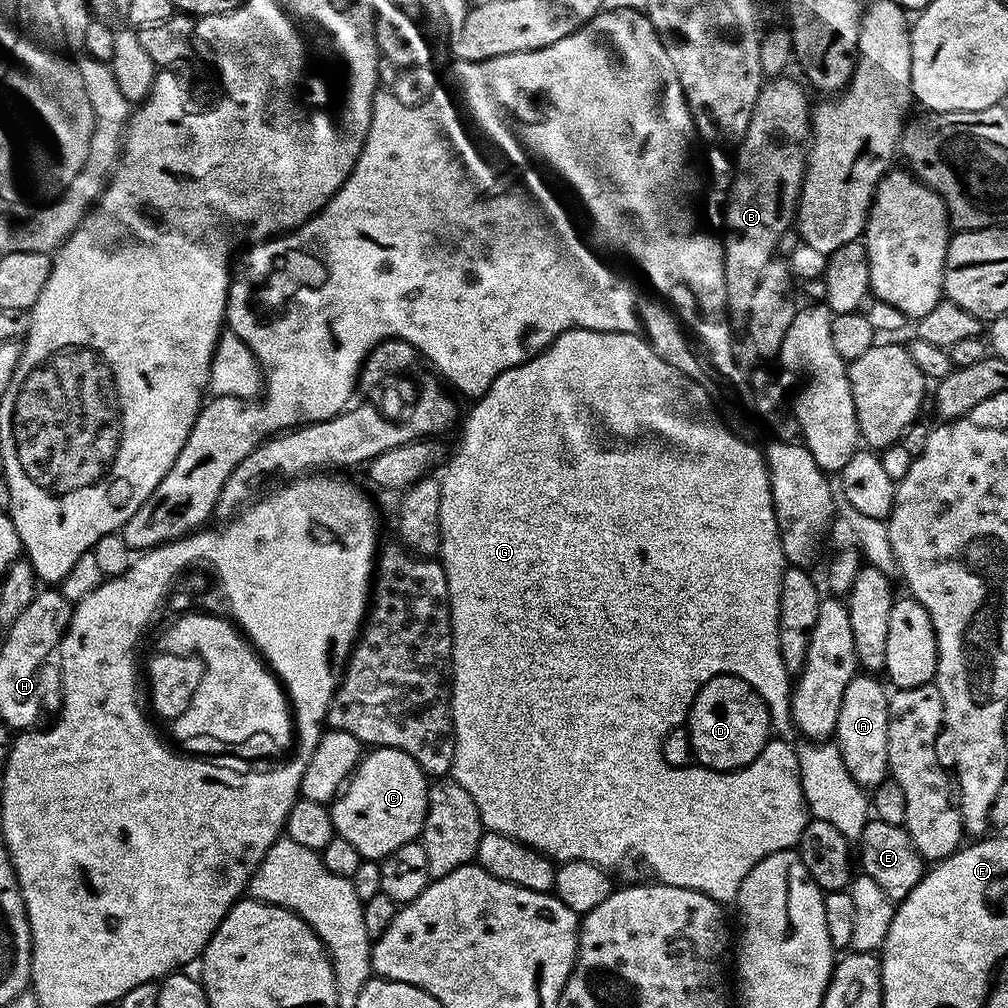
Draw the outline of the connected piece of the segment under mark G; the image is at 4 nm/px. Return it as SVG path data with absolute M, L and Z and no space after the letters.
M572 328L564 332L557 340L553 340L544 351L538 353L533 360L527 360L524 364L514 366L502 373L491 386L489 392L479 397L476 404L468 412L464 420L464 429L460 432L460 441L456 444L456 453L452 461L444 468L444 476L440 481L440 551L439 559L444 565L446 582L448 583L448 608L452 611L452 670L450 683L452 686L452 731L456 737L456 753L452 763L451 779L457 780L474 798L474 806L478 806L480 821L489 832L497 832L511 840L517 840L519 844L525 844L540 852L553 862L567 862L581 860L596 864L605 870L613 870L623 862L627 856L640 856L640 860L653 872L655 879L661 884L689 888L704 892L710 898L721 902L735 901L736 892L742 886L746 874L750 874L748 868L748 848L764 848L767 856L775 852L787 852L795 849L800 843L802 834L806 830L811 815L822 822L830 822L850 842L859 841L862 830L868 825L870 819L870 796L865 789L850 778L850 770L846 770L846 762L842 762L840 748L834 742L800 742L796 752L788 744L773 739L758 754L754 762L750 762L745 768L738 768L734 772L714 772L711 768L689 766L687 768L671 768L662 758L662 746L666 734L670 730L681 727L688 719L688 711L692 708L694 698L706 682L710 682L715 676L737 676L747 682L762 698L762 702L769 708L770 724L773 729L780 732L792 732L792 694L790 691L790 673L782 662L782 650L778 650L778 630L780 629L780 579L786 567L786 561L780 549L780 531L778 522L774 518L774 506L770 494L770 478L768 467L764 461L763 451L743 440L743 435L737 434L721 417L711 400L708 399L706 390L698 386L690 378L686 378L670 362L658 358L652 347L640 336L629 332L595 332L589 328Z

